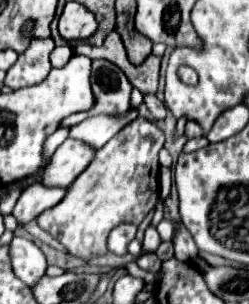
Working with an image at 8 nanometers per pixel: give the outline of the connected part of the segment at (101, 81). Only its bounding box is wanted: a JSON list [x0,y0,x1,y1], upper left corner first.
[60,60,132,127]

